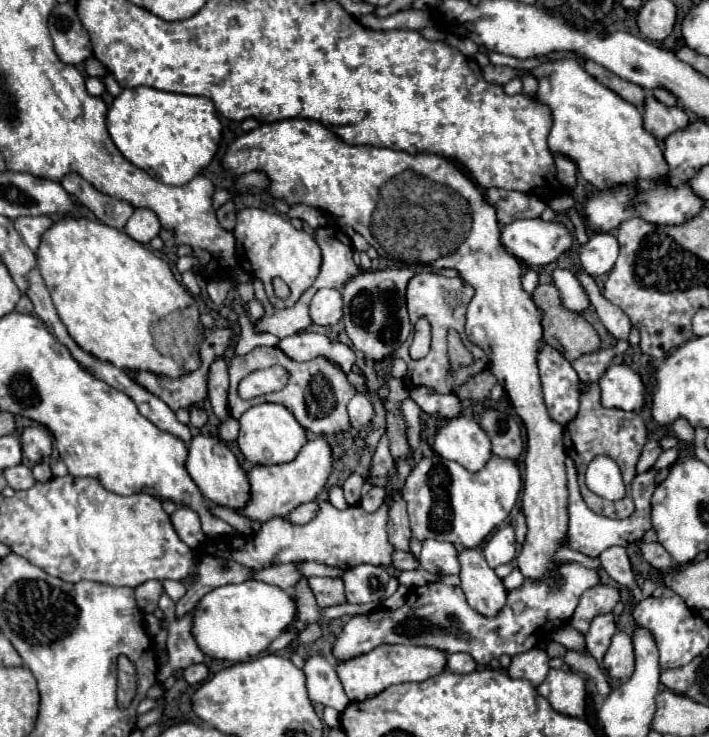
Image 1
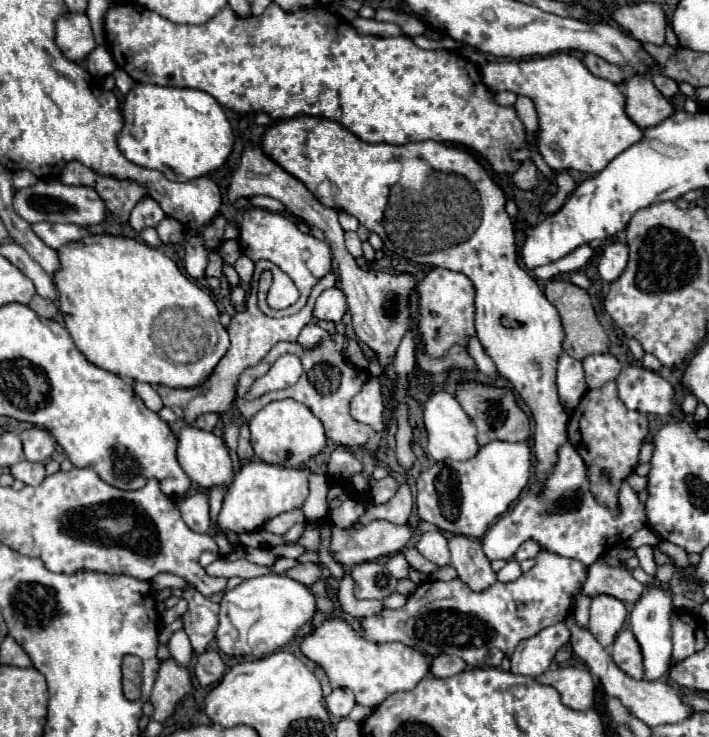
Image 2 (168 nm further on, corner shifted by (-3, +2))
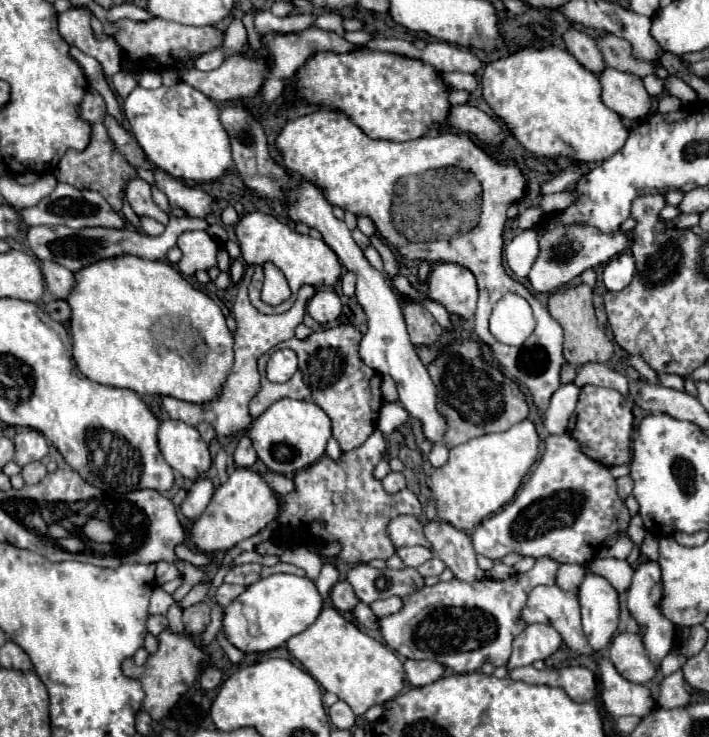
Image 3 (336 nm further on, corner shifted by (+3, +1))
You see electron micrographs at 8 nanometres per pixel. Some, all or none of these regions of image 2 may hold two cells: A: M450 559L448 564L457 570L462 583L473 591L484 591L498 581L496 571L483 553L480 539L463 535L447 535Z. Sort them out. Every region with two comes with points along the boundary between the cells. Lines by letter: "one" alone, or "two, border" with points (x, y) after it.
A: one

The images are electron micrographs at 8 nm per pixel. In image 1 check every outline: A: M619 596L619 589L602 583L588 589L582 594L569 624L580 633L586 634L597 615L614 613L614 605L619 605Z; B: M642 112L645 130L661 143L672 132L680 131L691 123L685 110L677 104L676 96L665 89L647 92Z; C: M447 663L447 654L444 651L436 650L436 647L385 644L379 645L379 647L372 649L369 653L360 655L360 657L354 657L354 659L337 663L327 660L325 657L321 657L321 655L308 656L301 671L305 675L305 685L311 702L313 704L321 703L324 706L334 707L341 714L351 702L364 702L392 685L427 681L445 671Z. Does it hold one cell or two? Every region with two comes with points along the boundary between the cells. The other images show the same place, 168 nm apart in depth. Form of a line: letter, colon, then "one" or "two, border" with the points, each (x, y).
A: one
B: two, border (650, 94), (668, 106), (677, 105)
C: two, border (335, 663), (334, 667), (337, 678), (351, 701)

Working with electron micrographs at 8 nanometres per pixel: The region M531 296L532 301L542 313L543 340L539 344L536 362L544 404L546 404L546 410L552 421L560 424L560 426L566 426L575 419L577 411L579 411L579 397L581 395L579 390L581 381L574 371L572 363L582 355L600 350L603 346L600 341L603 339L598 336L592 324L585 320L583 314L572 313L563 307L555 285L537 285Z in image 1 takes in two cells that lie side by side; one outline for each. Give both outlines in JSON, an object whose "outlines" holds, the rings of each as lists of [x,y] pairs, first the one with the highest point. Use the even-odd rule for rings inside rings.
{"outlines":[[[[537,285],[531,296],[532,301],[542,313],[543,343],[554,347],[556,351],[560,352],[560,355],[564,356],[564,359],[573,363],[575,359],[582,355],[597,352],[601,349],[603,346],[603,343],[600,343],[600,341],[603,341],[602,337],[598,336],[592,324],[585,320],[583,314],[572,313],[572,311],[563,307],[555,285]]],[[[543,341],[539,344],[536,362],[548,415],[555,423],[566,426],[579,411],[580,378],[573,364]]]]}

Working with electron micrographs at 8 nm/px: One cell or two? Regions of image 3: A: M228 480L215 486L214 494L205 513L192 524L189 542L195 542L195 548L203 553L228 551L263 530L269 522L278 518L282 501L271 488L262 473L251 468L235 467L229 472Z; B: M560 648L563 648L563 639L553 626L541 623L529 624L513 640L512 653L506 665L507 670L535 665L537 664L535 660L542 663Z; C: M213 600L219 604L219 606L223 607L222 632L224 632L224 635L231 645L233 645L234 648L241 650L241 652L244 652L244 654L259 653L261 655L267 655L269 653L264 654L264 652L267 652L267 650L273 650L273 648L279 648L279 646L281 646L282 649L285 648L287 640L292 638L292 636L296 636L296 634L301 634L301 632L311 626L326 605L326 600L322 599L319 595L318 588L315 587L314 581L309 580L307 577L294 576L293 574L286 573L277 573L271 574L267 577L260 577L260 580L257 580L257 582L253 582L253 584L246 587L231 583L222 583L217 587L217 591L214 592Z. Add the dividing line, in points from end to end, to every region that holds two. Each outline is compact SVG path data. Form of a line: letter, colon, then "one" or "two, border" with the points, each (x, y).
A: one
B: one
C: two, border (245, 587), (243, 591), (223, 607)

